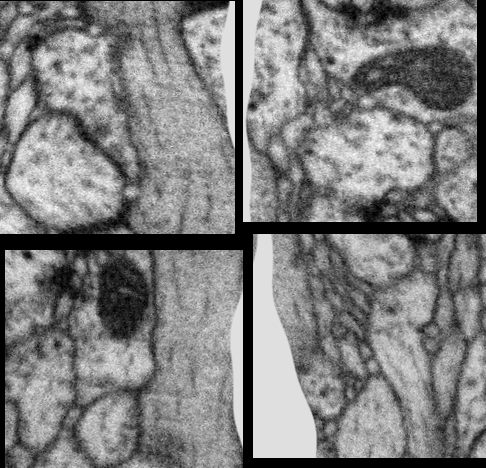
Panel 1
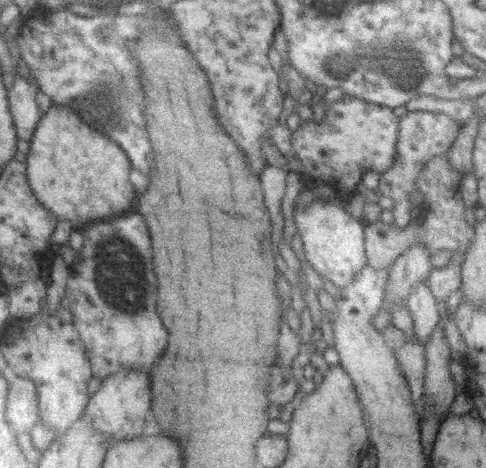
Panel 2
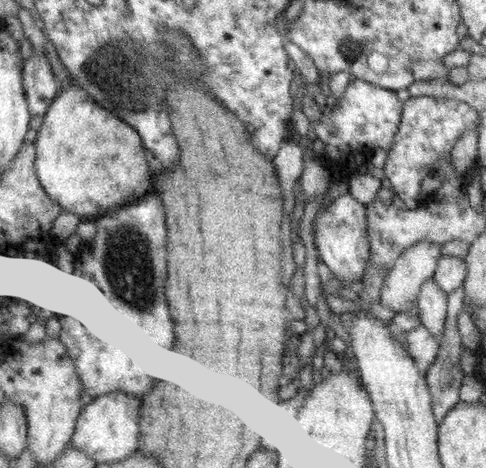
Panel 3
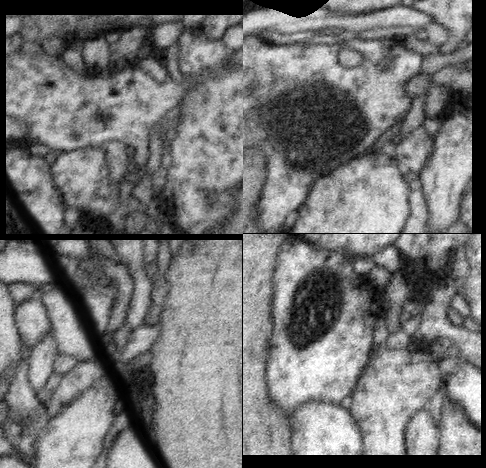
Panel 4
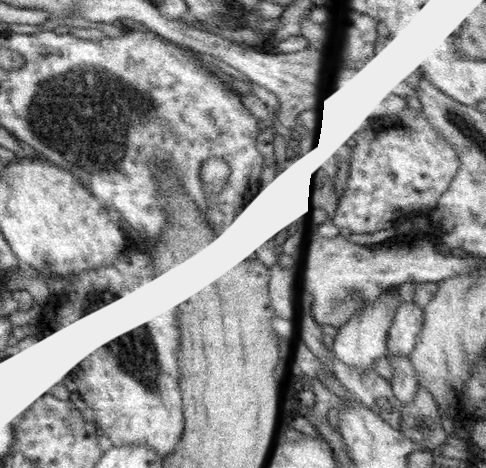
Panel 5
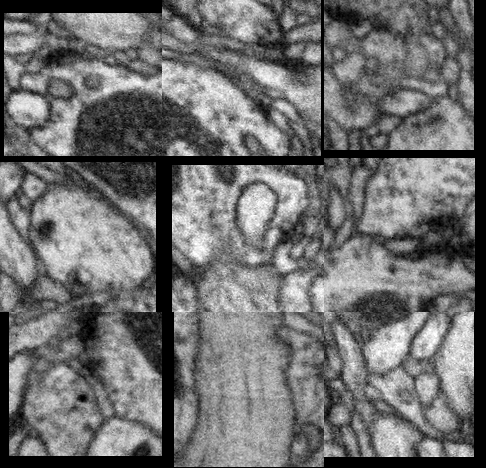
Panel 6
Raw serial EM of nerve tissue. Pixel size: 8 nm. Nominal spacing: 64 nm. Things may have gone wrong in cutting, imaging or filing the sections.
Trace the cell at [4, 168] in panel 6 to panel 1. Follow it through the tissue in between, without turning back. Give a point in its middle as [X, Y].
[23, 100]

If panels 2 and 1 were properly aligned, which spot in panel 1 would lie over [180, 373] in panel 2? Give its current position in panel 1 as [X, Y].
[165, 409]

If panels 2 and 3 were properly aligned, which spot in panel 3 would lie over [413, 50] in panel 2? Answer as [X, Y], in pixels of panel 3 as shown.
[420, 37]

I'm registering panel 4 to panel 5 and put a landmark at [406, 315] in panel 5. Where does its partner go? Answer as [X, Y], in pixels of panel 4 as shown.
[33, 316]

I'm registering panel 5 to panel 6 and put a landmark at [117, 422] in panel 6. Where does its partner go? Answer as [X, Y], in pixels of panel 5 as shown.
[114, 453]

